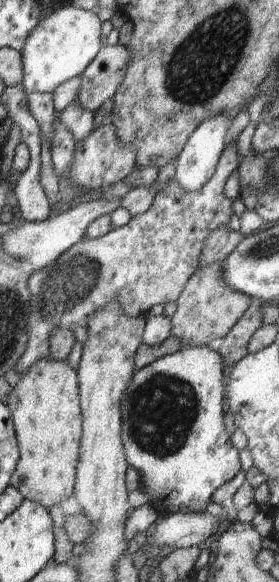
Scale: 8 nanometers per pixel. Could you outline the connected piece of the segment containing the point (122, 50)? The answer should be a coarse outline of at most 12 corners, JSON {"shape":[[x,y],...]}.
{"shape":[[105,45],[84,70],[75,101],[95,114],[113,100],[131,59]]}

